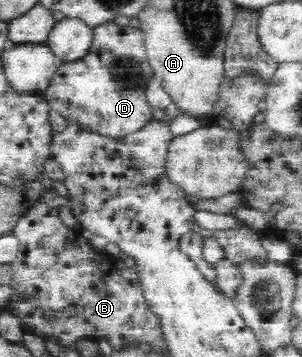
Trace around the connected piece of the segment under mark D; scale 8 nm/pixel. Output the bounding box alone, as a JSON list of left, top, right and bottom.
[44,21,153,136]

